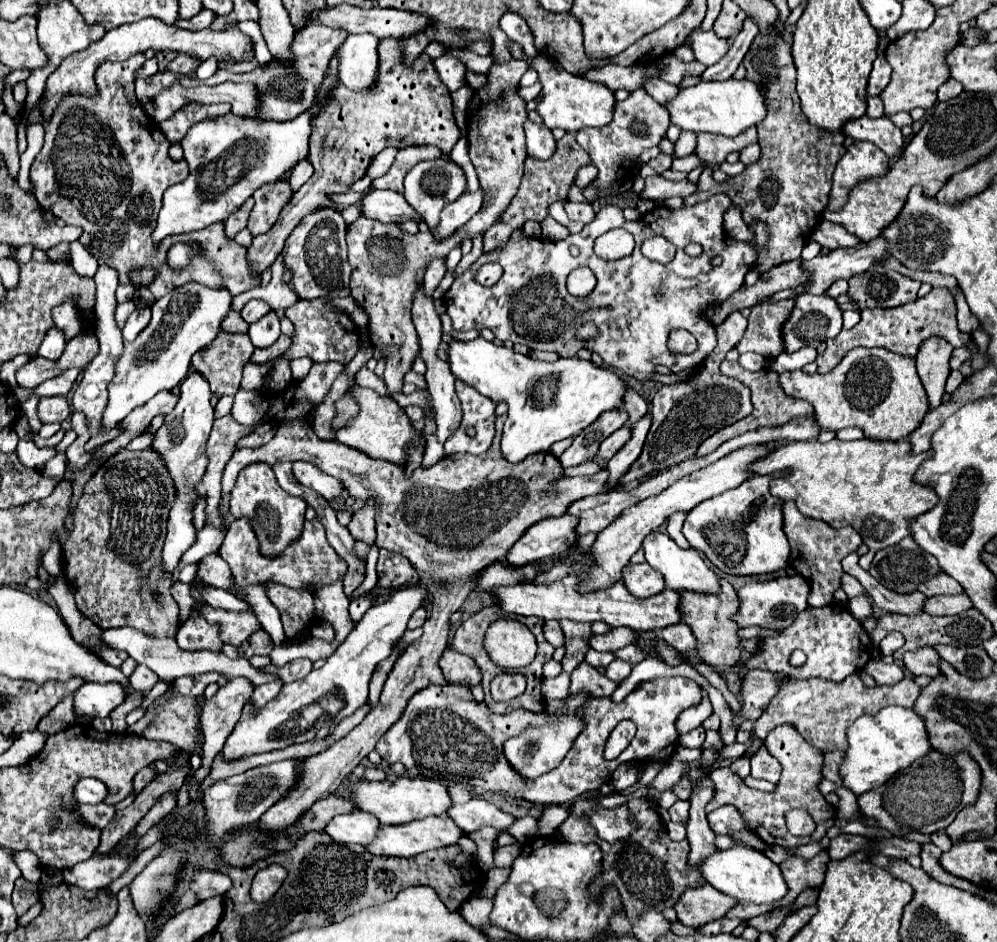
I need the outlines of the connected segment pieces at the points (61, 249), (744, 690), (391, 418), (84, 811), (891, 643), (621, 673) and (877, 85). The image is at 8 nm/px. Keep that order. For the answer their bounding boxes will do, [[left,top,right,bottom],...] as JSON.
[[46,244,70,260],[734,670,788,726],[336,386,426,466],[78,802,116,828],[880,632,904,654],[606,658,632,682],[868,56,890,98]]

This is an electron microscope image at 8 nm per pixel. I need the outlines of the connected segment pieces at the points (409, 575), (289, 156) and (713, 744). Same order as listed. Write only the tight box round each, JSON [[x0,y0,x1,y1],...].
[[378,550,418,590],[152,54,338,242],[702,730,724,749]]

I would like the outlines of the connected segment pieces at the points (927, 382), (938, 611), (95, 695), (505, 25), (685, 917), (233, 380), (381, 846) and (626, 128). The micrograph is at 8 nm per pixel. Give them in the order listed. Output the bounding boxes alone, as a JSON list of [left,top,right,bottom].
[[916,336,952,408],[924,594,972,616],[74,684,124,718],[500,12,536,58],[676,884,736,926],[192,332,254,396],[366,816,464,856],[576,88,670,202]]

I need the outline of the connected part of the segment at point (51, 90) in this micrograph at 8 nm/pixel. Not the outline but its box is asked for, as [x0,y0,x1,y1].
[40,18,254,120]

